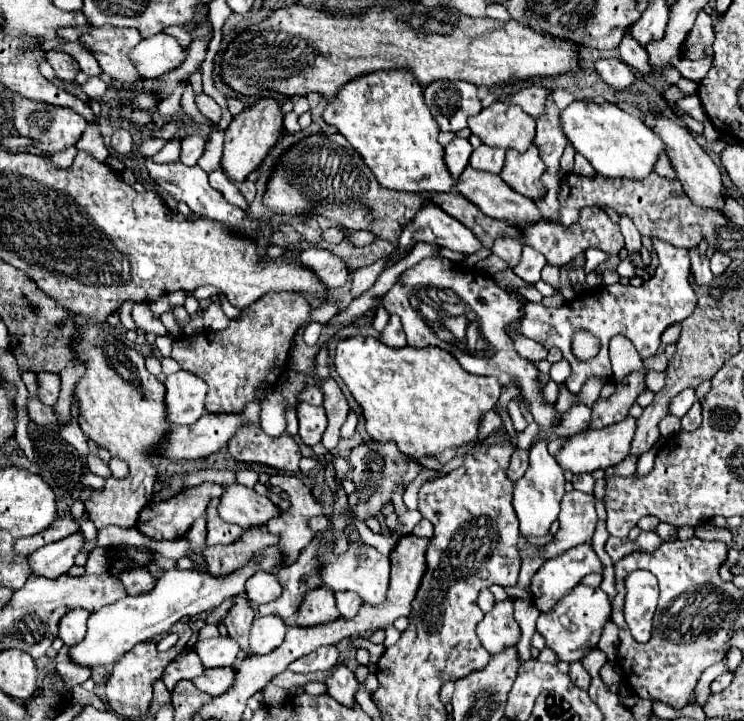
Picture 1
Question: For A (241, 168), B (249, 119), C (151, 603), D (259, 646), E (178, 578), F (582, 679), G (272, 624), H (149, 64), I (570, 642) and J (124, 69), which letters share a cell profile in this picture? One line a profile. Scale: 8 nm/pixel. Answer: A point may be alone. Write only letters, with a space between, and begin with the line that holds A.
A B
C E
D G
F
H
I
J

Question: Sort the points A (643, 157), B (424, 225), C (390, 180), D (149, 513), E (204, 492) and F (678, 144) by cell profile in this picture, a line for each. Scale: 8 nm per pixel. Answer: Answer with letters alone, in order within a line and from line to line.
A
B
C
D E
F

